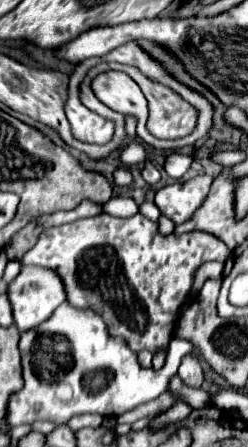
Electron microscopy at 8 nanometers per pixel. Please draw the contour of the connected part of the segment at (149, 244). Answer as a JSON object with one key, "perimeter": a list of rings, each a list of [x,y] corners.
{"perimeter":[[[102,212],[44,230],[22,264],[54,268],[74,308],[94,308],[102,314],[110,334],[124,338],[132,352],[156,352],[172,338],[174,320],[186,302],[194,270],[206,260],[224,262],[228,256],[226,244],[208,232],[162,236],[158,224],[142,214],[116,218]]]}

